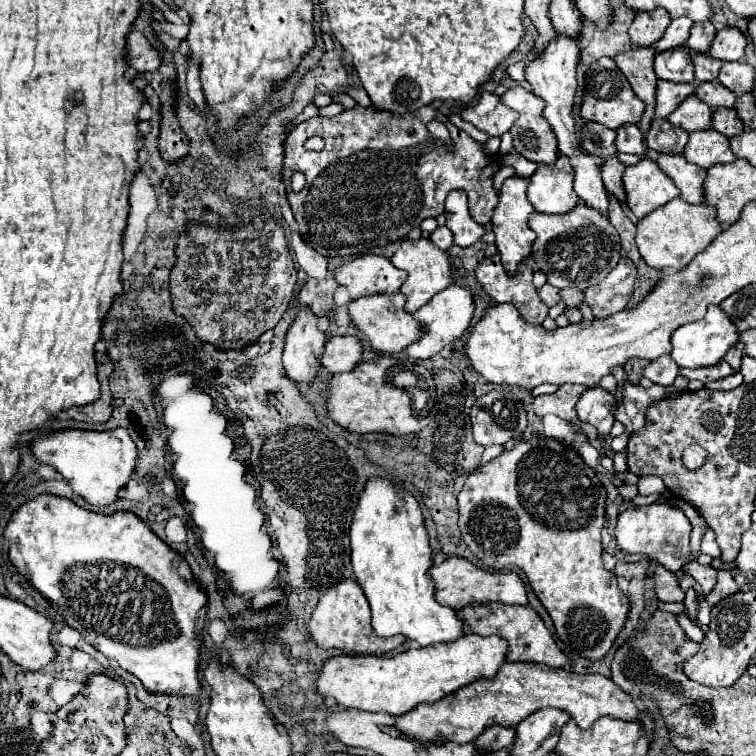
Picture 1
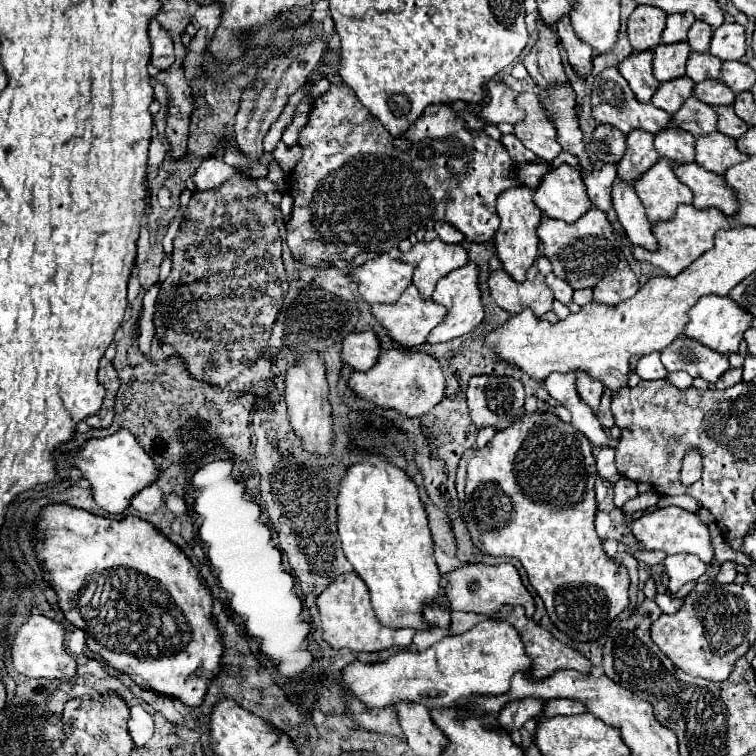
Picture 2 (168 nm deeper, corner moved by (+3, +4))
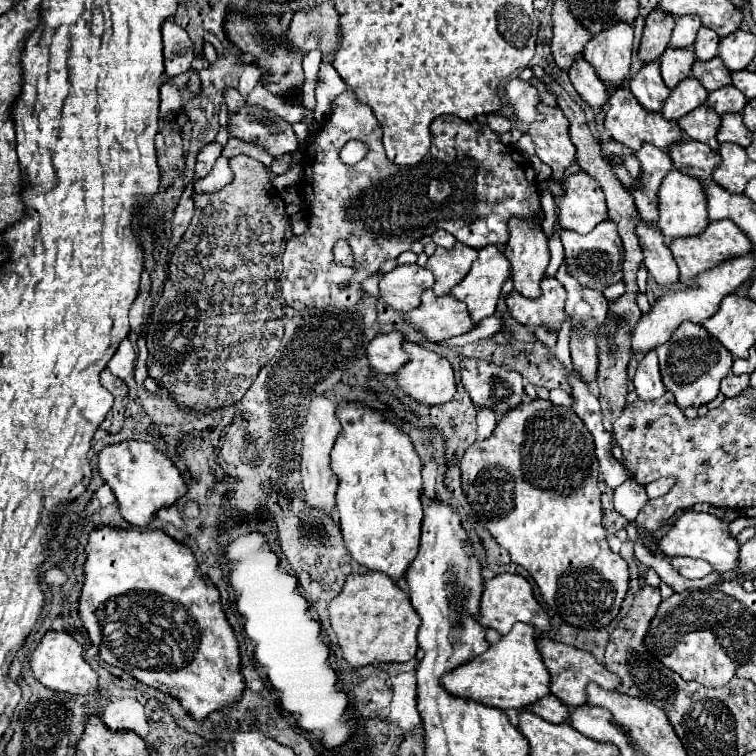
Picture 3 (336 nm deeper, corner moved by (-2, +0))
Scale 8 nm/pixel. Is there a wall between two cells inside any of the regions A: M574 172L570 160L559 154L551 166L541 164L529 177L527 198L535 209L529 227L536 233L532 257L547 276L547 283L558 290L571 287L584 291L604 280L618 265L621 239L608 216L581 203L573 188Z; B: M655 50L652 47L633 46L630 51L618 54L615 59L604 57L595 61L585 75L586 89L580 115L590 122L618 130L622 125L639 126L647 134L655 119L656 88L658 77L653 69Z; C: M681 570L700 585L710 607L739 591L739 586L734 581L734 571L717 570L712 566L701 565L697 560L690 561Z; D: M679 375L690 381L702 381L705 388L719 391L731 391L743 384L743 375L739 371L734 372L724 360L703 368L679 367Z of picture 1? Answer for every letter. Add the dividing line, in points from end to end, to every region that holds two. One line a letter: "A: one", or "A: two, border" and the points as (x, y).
A: two, border (580, 203), (564, 213), (535, 212)
B: two, border (614, 59), (615, 65), (632, 91), (644, 104), (639, 125)
C: two, border (717, 570), (715, 583), (711, 590), (705, 594)
D: two, border (734, 372), (719, 378), (705, 384)

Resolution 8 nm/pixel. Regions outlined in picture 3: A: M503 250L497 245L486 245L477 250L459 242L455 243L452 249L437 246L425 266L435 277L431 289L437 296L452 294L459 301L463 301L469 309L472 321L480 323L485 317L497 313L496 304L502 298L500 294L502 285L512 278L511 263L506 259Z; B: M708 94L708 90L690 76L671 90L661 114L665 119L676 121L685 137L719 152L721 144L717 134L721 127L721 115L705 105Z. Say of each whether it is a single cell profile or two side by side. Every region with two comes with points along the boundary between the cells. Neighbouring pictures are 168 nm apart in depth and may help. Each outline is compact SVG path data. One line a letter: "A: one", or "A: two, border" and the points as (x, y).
A: two, border (478, 250), (477, 256), (469, 270), (462, 280), (450, 290), (451, 293)
B: two, border (704, 104), (690, 110), (677, 122)

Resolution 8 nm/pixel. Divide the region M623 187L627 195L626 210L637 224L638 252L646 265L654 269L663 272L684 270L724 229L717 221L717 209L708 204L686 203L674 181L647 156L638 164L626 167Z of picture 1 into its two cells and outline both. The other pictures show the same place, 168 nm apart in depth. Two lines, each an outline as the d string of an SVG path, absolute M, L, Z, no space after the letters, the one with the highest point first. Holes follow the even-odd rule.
M645 156L638 164L626 167L623 187L627 195L625 207L634 221L681 196L674 181L652 159Z
M681 196L655 209L636 224L635 241L641 258L646 265L663 272L684 270L724 229L717 221L717 209L708 204L691 205Z

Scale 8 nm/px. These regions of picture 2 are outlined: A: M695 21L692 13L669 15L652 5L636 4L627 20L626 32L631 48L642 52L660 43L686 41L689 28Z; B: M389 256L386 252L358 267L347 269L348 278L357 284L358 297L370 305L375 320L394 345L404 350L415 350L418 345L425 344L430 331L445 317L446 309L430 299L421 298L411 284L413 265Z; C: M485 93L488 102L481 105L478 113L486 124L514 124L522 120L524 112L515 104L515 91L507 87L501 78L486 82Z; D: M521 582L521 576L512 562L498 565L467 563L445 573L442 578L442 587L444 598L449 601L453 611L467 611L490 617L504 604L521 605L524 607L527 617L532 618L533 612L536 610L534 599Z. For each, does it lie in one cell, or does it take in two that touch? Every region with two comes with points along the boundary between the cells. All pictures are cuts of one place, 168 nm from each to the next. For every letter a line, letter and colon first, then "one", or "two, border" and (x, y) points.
A: two, border (667, 13), (665, 25), (660, 35), (660, 42)
B: two, border (410, 283), (392, 303), (374, 302), (370, 306)
C: one
D: one

